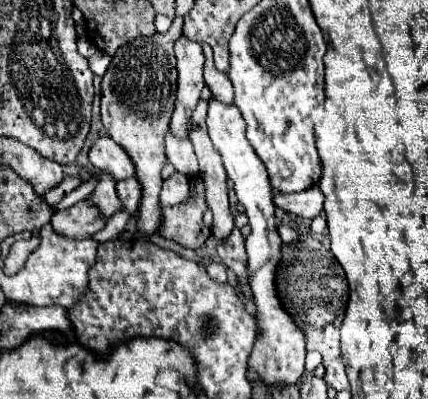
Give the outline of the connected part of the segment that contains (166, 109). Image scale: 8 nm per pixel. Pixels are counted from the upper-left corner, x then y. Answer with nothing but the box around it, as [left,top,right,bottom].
[100,16,182,234]

